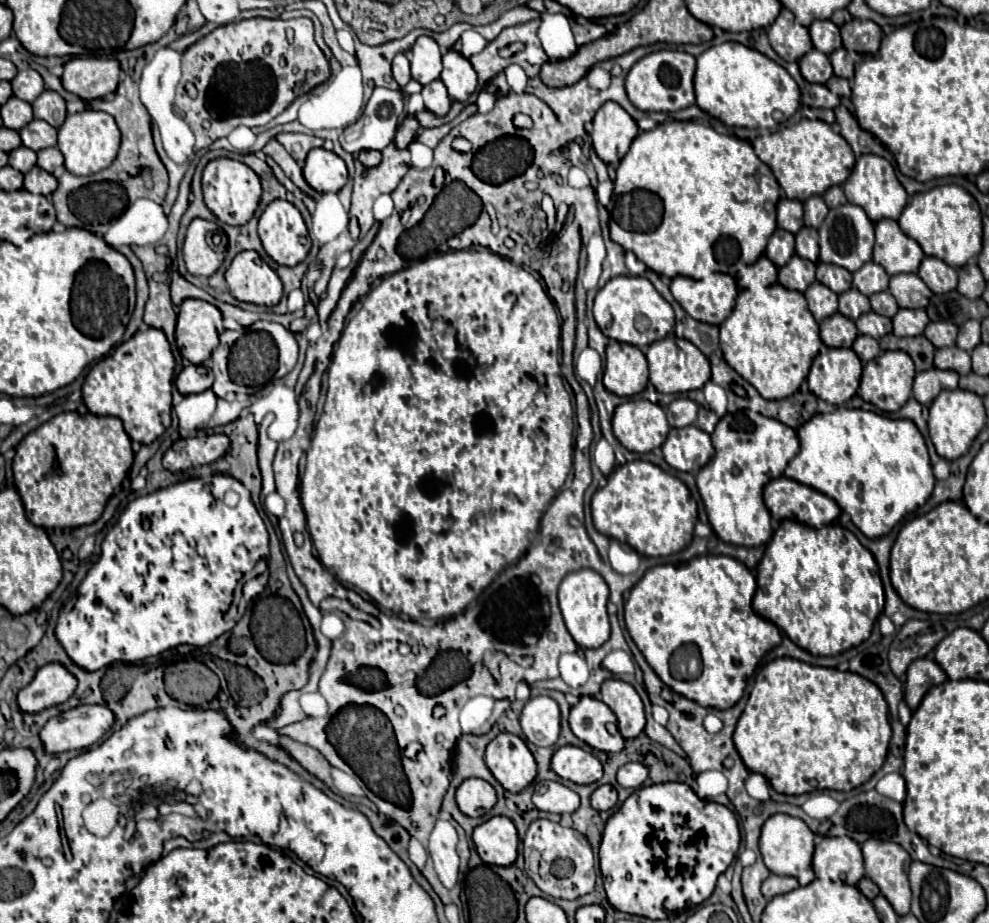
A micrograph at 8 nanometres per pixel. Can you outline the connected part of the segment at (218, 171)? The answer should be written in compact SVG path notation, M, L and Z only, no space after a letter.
M234 159L210 161L202 175L202 189L208 209L228 225L246 225L260 203L260 179L254 171L248 171L248 165Z

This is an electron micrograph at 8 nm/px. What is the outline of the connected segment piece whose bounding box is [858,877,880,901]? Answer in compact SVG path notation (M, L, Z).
M864 877L864 879L858 883L858 889L860 889L860 891L864 893L864 897L866 897L866 899L870 899L870 901L874 901L874 897L880 893L880 891L878 891L878 887L876 887L868 877Z

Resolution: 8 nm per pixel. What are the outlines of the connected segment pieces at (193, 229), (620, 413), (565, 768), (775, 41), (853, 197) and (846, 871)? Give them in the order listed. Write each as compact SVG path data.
M194 219L186 231L184 239L184 263L188 271L196 277L210 277L218 271L224 261L224 253L214 251L208 245L208 233L214 233L218 227L206 219Z
M636 399L616 407L612 415L612 429L616 439L628 451L650 453L664 443L670 425L660 405L646 399Z
M564 745L552 755L552 771L562 779L568 779L578 785L596 783L602 777L602 763L588 751Z
M782 9L778 19L772 23L768 29L768 39L772 49L786 61L798 61L812 49L808 29L798 25L788 9Z
M862 155L856 160L854 171L850 175L850 179L842 185L844 195L850 203L862 207L866 211L866 215L870 217L870 221L880 221L880 219L898 219L902 209L908 203L908 193L904 191L904 187L900 185L900 181L896 179L894 167L878 155Z
M820 837L816 841L812 869L818 879L856 885L864 877L860 845L848 837Z

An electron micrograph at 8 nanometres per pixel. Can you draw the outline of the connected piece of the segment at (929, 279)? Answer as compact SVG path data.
M924 257L918 277L934 291L934 293L948 293L958 285L958 271L946 265L938 257Z

